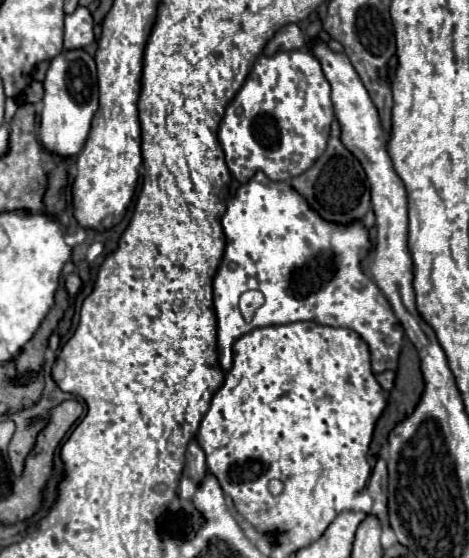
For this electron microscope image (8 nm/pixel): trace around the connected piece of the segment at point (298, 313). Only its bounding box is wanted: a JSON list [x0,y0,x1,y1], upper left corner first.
[213,171,405,373]

